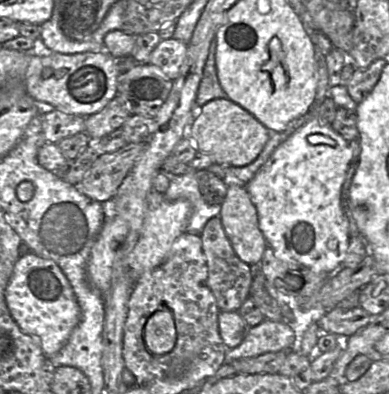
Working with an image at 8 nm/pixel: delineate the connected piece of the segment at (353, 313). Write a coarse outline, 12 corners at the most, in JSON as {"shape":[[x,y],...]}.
{"shape":[[359,306],[334,307],[317,324],[323,332],[350,337],[371,315]]}

